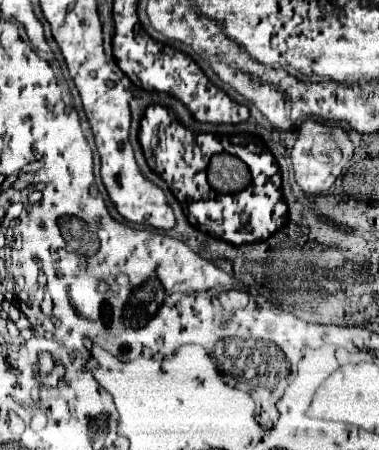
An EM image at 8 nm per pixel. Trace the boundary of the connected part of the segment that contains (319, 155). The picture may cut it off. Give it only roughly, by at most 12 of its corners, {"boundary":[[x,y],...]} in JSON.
{"boundary":[[306,120],[292,148],[296,184],[326,192],[350,166],[345,129]]}

